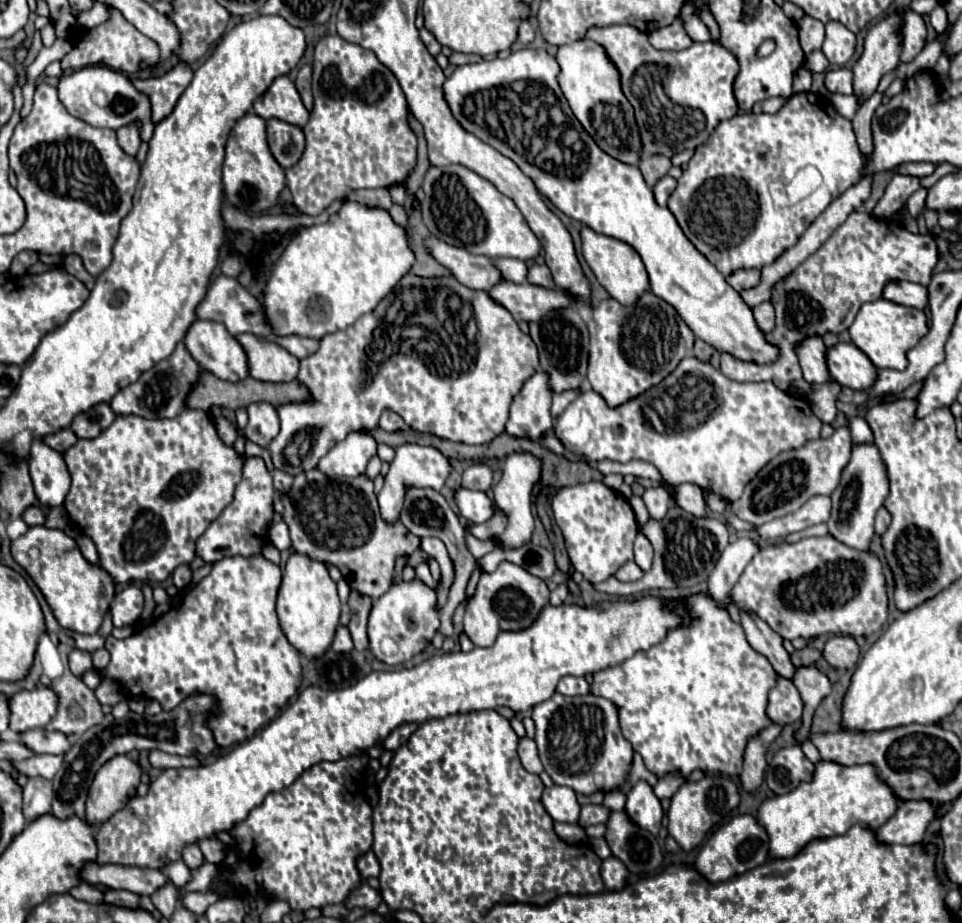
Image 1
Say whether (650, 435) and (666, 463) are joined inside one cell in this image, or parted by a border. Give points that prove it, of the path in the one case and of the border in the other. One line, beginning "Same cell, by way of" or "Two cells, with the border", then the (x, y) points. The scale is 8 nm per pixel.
Same cell, by way of (662, 448)

